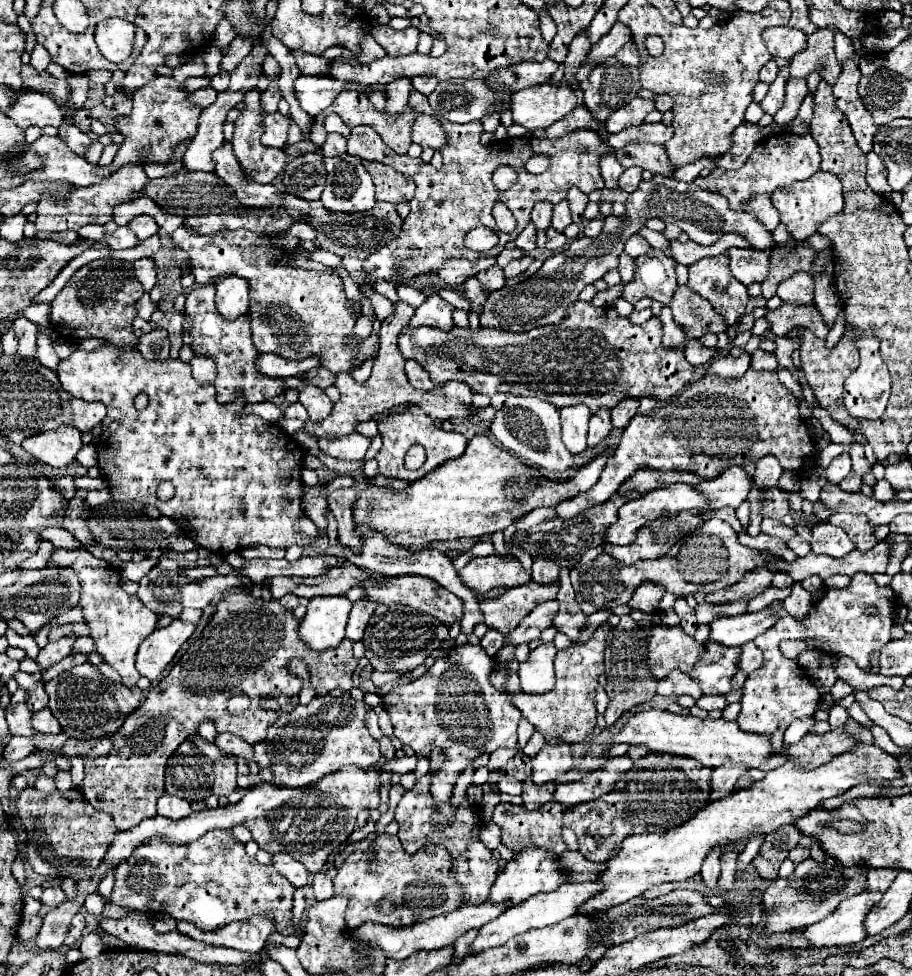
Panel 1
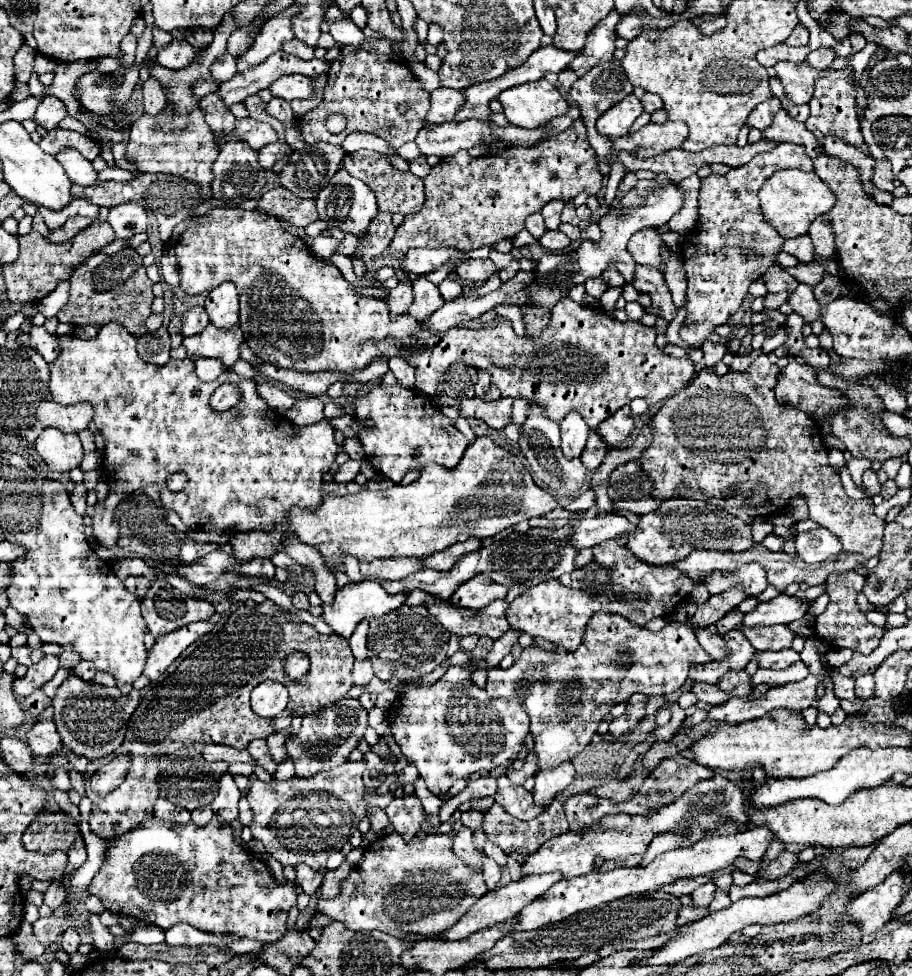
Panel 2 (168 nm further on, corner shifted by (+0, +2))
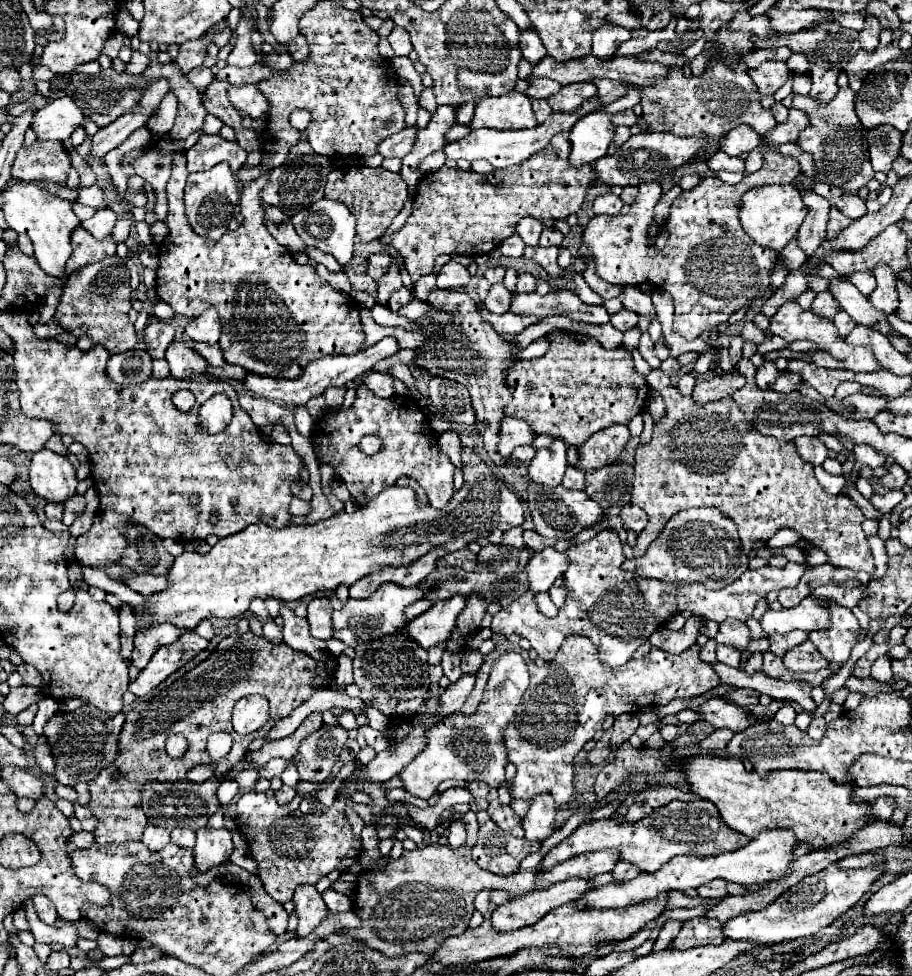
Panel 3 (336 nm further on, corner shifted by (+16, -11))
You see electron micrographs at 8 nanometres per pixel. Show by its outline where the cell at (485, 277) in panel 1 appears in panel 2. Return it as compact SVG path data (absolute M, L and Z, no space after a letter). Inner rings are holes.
M490 258L486 260L466 260L456 268L456 274L462 282L468 284L482 284L486 282L498 268L494 266L494 262Z

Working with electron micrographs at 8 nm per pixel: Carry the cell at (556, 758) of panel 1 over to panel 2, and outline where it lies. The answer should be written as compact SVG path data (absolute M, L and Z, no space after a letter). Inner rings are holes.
M560 764L560 768L552 768L548 772L538 772L534 786L534 800L538 806L548 808L558 792L566 790L574 780L574 764Z

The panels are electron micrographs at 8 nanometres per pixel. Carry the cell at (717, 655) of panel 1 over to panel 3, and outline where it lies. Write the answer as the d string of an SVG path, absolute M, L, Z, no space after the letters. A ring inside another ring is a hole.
M718 645L716 655L718 655L718 659L720 659L722 663L726 663L728 667L738 667L738 665L740 665L740 657L742 657L742 653L740 653L738 649L730 647L730 645Z

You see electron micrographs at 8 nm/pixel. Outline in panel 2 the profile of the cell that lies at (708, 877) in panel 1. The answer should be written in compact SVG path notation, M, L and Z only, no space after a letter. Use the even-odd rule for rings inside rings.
M706 882L704 886L696 888L690 894L692 896L692 908L706 908L712 902L712 898L714 898L714 890L716 890L716 886L712 882Z

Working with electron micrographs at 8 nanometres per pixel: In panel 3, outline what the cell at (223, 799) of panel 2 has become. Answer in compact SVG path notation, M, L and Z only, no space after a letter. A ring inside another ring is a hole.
M200 827L196 829L196 847L194 861L200 871L208 871L214 865L220 865L234 851L232 834L228 829L212 829Z

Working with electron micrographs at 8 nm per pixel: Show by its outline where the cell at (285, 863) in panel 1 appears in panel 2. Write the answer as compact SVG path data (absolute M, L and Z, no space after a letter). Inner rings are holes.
M298 864L296 866L296 876L298 876L298 882L300 882L300 888L306 892L306 894L316 894L318 888L322 886L322 880L324 880L324 874L314 870L314 868L308 868L306 864Z

